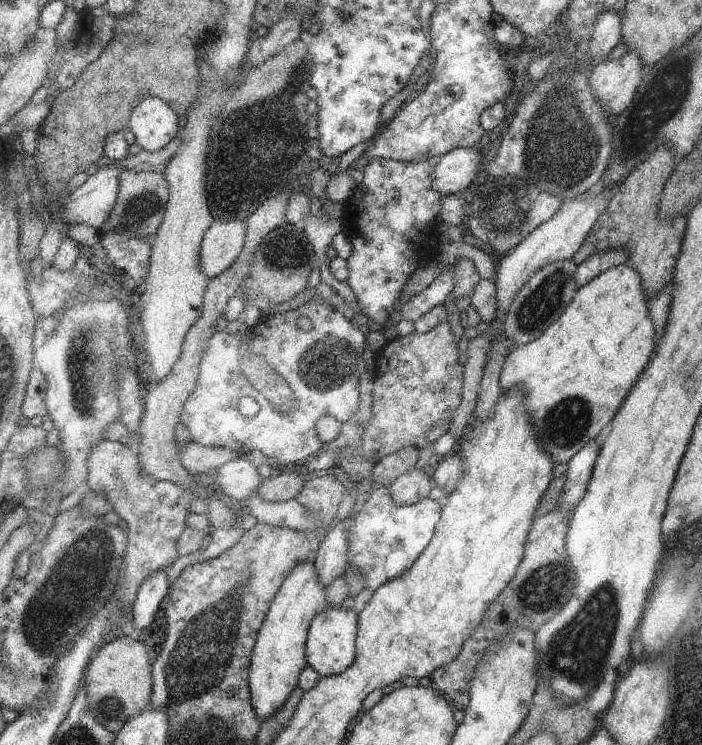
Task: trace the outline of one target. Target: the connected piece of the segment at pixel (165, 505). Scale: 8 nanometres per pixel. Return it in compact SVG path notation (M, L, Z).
M108 439L90 449L87 470L89 475L85 486L103 495L113 511L122 518L122 525L126 529L128 542L117 585L117 603L125 605L123 610L130 613L142 582L150 574L168 568L179 557L177 542L187 527L185 520L190 513L187 509L190 501L200 496L210 499L219 494L196 484L186 489L170 481L158 481L154 476L142 473L135 448Z

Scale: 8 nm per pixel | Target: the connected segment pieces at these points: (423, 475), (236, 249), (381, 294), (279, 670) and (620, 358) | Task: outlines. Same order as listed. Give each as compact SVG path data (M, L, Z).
M412 469L399 476L388 488L391 499L398 506L413 505L428 498L430 490L437 484L429 470Z
M213 220L204 233L199 252L199 269L208 280L228 270L244 246L246 226L244 222L220 222Z
M421 156L419 159L411 161L386 160L385 158L373 158L364 165L364 177L361 184L354 186L354 200L348 202L354 204L354 210L358 210L352 226L356 228L356 234L352 236L351 255L347 257L349 268L349 279L347 280L352 288L359 312L369 318L370 324L386 324L390 314L399 305L401 291L408 282L410 275L417 267L431 263L437 258L439 242L436 242L436 252L434 252L434 242L436 240L436 228L438 228L438 212L442 206L442 195L431 189L433 180L435 159Z
M313 562L299 564L278 589L258 631L248 670L251 705L260 723L274 716L298 686L300 673L308 666L305 644L311 620L328 606Z
M630 262L612 267L577 289L572 302L542 336L505 354L499 374L500 388L503 392L514 387L521 391L538 446L550 455L554 466L568 464L577 452L594 441L616 416L630 389L647 368L656 341L647 302L640 275Z

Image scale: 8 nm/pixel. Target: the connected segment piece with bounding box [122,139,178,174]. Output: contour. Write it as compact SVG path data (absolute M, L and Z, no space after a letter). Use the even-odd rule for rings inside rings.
M172 139L162 150L155 153L142 149L136 155L128 154L122 162L123 170L152 171L164 174L165 166L177 151L178 140Z

